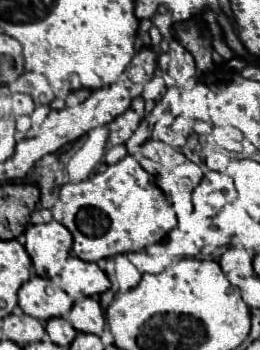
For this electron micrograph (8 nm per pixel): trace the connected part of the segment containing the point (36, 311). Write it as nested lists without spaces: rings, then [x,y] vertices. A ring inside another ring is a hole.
[[[32,277],[26,281],[18,291],[18,299],[24,313],[42,321],[50,317],[66,317],[74,305],[58,285],[44,277]]]

